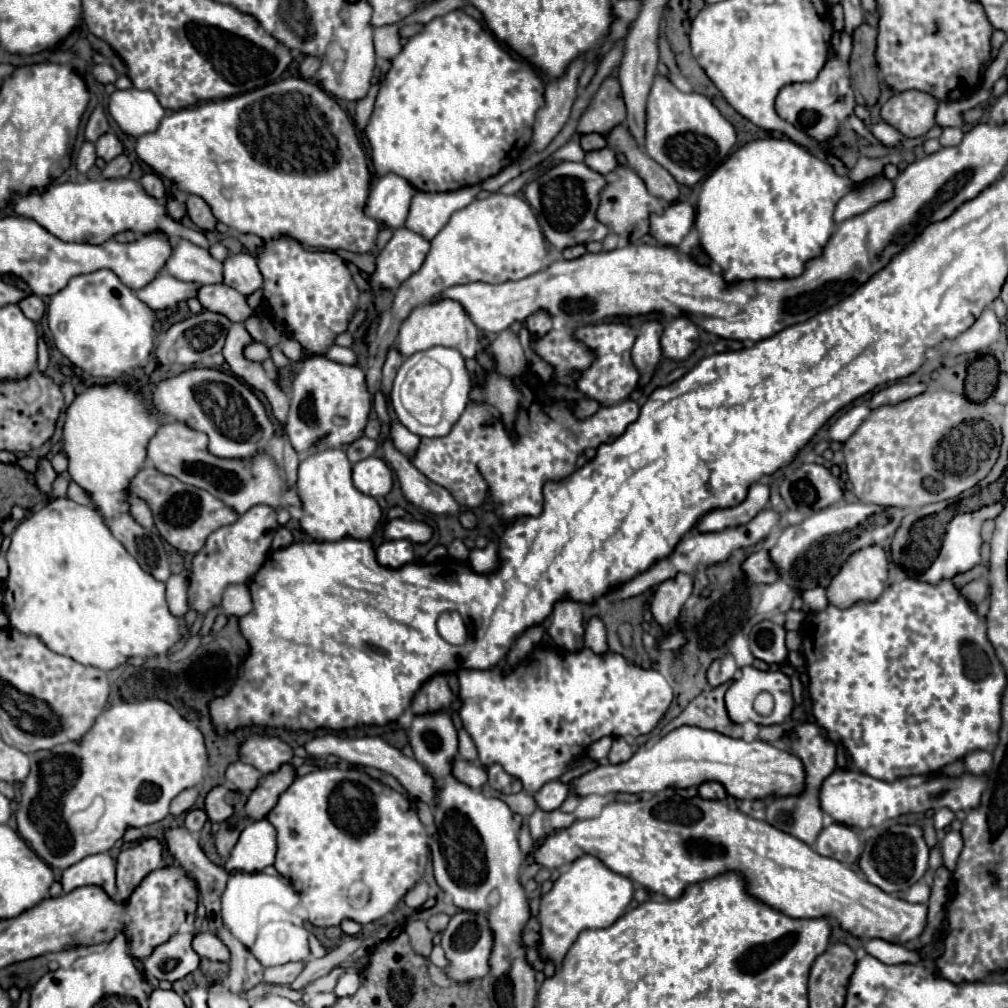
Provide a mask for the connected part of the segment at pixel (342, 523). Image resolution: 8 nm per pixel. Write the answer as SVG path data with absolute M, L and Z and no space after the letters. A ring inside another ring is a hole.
M322 449L310 453L300 461L298 467L298 495L304 505L300 519L302 529L318 541L340 541L340 539L368 539L382 517L380 505L374 497L360 493L352 485L352 465L342 449Z

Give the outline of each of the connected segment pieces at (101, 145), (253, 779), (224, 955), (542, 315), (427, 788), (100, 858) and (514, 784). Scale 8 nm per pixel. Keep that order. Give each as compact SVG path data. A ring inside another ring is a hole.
M104 133L98 141L96 141L96 155L100 155L104 161L112 161L114 157L118 157L122 153L122 143L114 133Z
M236 761L236 763L228 765L226 777L228 777L240 791L250 793L250 791L256 787L256 783L258 783L258 779L262 777L262 773L260 773L256 767L248 765L248 763Z
M196 931L192 935L192 949L196 949L200 957L206 957L212 961L228 961L230 957L228 947L214 933L208 933L208 931Z
M538 311L532 317L528 317L528 321L524 323L524 327L530 331L532 341L544 337L550 329L552 329L552 317L546 311Z
M328 731L324 735L316 735L312 737L306 745L304 745L308 755L316 755L316 757L326 757L326 755L336 755L348 763L356 763L356 765L368 765L368 767L376 767L380 771L386 771L390 775L394 775L400 785L414 795L416 799L434 805L434 785L432 785L432 777L426 775L426 771L422 769L422 765L416 759L408 759L400 753L400 749L388 745L386 741L382 741L380 737L344 737L338 735L334 731Z
M108 853L88 855L62 873L62 889L64 893L74 891L84 885L100 885L108 893L108 897L116 897L116 875L114 875L114 859Z
M490 765L486 771L488 771L488 783L498 791L502 791L502 793L518 793L522 789L522 783L516 777L508 775L500 765Z

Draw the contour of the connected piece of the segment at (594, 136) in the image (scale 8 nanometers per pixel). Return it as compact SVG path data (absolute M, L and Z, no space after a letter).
M588 133L580 137L580 147L584 151L594 151L594 149L602 149L606 147L606 137L600 133Z

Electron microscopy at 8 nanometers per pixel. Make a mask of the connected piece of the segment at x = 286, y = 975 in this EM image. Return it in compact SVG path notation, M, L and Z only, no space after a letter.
M292 961L282 967L266 967L264 979L270 983L276 983L276 985L288 985L300 975L304 965L306 965L306 961Z

